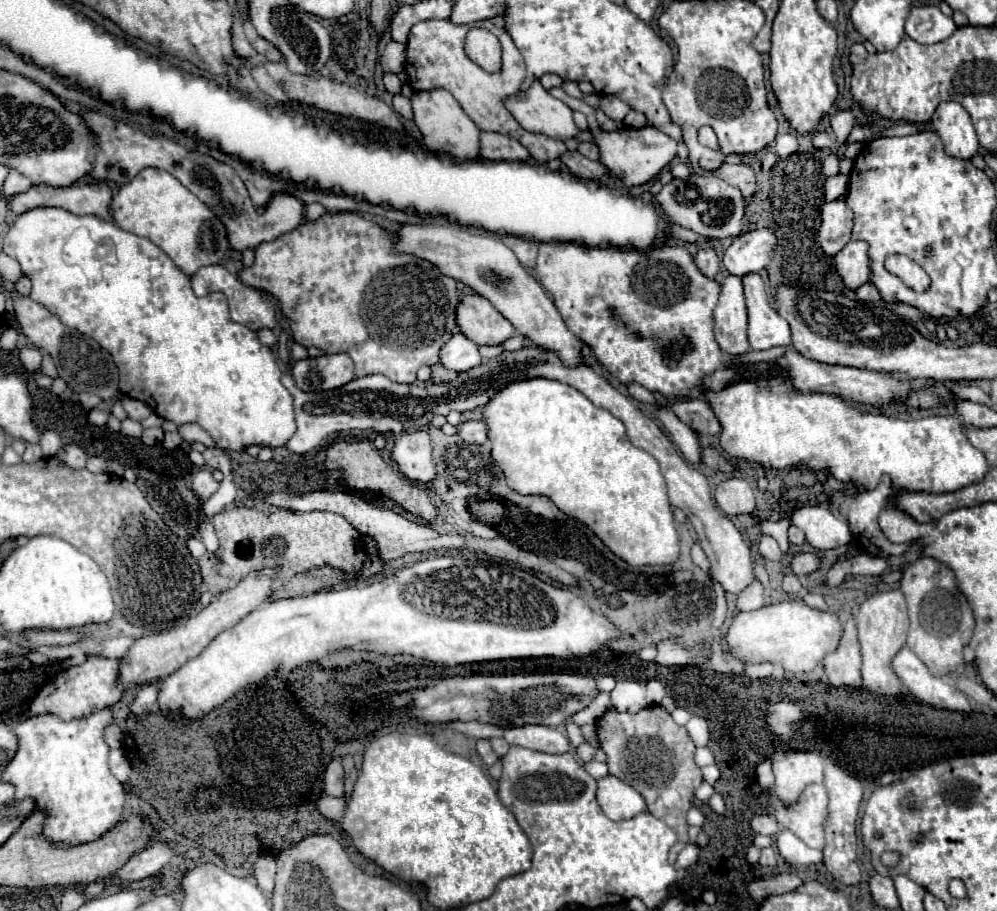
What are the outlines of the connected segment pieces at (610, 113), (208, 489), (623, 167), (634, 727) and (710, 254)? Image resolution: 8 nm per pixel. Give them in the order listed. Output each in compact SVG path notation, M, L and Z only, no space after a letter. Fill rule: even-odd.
M602 96L600 98L600 110L614 122L622 122L624 116L630 112L630 106L616 96Z
M206 468L198 470L196 476L194 476L194 480L192 480L192 490L194 490L202 500L210 498L210 496L218 490L218 486L220 486L220 482L214 480L212 472L206 470Z
M552 88L550 90L552 96L556 96L558 100L562 100L570 110L578 110L582 114L586 114L588 124L590 124L590 132L594 136L594 142L600 148L600 162L614 174L618 176L626 186L638 186L644 184L648 180L652 180L674 156L676 156L676 142L666 136L664 132L652 128L652 126L644 126L644 128L622 128L622 130L612 130L606 132L600 128L598 120L596 120L596 112L592 106L588 106L586 102L568 96L562 88Z
M650 706L636 714L610 708L598 720L596 728L600 748L608 756L606 764L610 774L636 788L644 796L650 814L664 820L676 832L678 844L672 848L674 858L676 852L688 842L686 812L692 806L694 790L702 784L702 772L694 762L694 744L686 728L678 726L662 706ZM676 800L682 800L682 810L674 806Z
M712 246L700 248L698 254L696 254L696 266L700 268L700 272L702 272L706 278L716 278L718 266L720 266L720 260L718 260L718 256L716 256L716 250L714 250Z

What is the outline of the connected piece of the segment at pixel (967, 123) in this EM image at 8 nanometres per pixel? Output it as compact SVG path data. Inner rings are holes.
M940 102L932 116L932 130L944 140L944 148L950 156L964 160L980 152L980 144L970 120L968 110L958 102Z

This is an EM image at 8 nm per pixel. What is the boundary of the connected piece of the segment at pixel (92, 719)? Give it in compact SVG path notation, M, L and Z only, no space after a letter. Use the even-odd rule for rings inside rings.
M104 708L86 718L76 718L70 722L62 722L56 716L34 716L10 724L12 734L18 738L18 752L2 772L2 782L8 782L16 788L14 800L20 802L32 798L36 802L36 810L46 812L46 820L42 824L42 836L58 848L70 848L70 846L100 840L116 824L122 822L124 786L110 774L108 768L110 748L102 738L102 730L110 722L112 722L112 714L108 708Z

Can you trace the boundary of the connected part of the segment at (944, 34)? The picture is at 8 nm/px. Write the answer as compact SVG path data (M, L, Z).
M920 4L912 6L904 24L906 34L920 44L934 44L946 40L956 30L956 24L950 16L942 14L938 6Z

